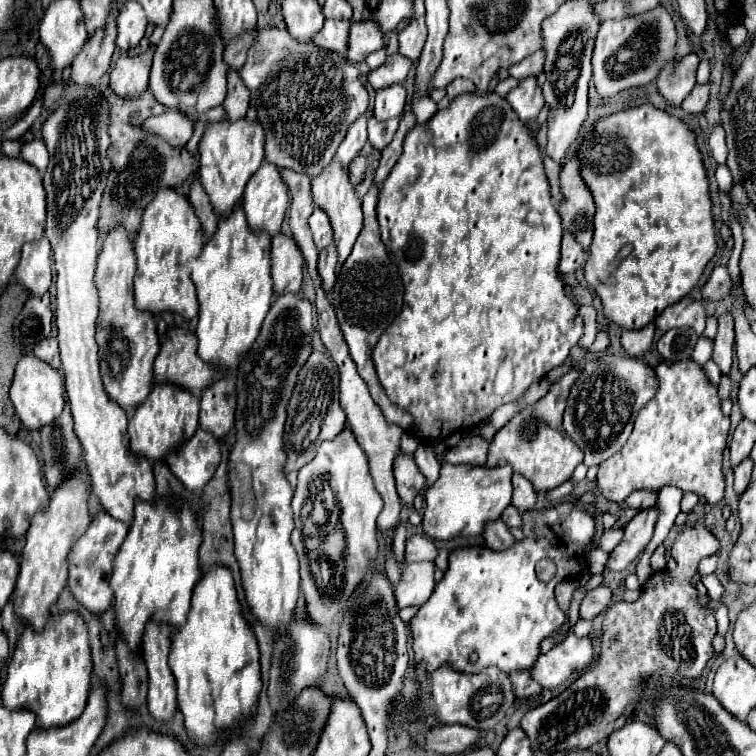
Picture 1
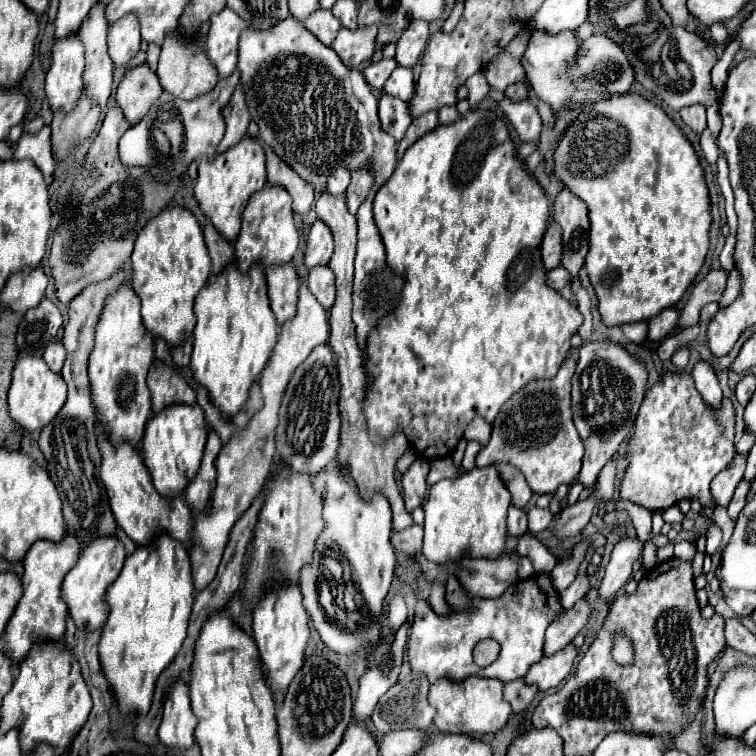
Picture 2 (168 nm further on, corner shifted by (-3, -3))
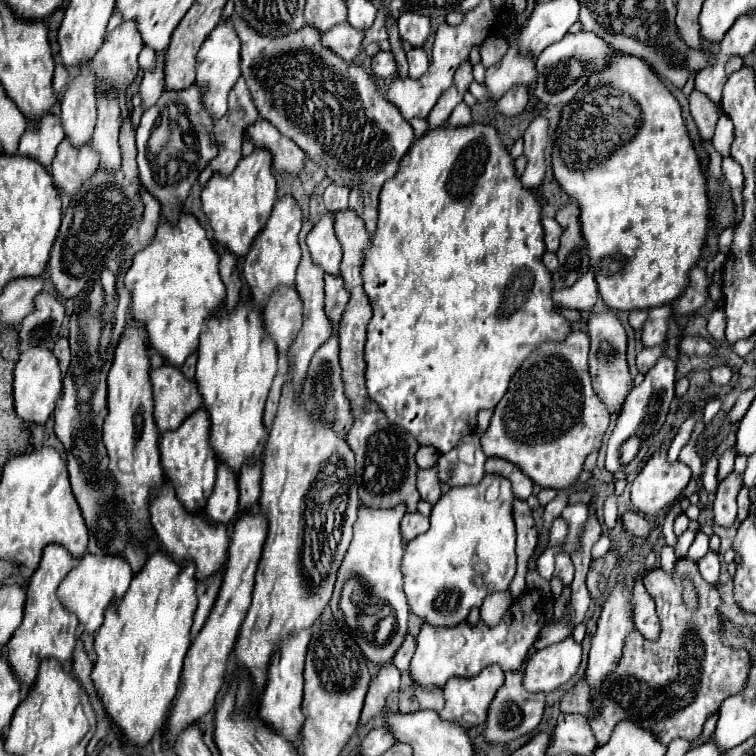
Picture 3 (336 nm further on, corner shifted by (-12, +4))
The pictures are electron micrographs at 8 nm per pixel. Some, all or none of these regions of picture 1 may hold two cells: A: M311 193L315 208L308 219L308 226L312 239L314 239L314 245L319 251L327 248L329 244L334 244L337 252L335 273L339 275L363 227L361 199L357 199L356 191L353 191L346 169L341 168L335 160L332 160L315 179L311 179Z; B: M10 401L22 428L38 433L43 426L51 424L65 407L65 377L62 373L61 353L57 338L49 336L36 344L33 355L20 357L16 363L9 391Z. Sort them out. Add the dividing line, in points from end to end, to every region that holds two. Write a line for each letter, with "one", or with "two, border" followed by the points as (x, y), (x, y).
A: two, border (315, 207), (319, 207), (327, 215), (332, 228), (333, 243)
B: two, border (33, 355), (47, 363), (61, 371)

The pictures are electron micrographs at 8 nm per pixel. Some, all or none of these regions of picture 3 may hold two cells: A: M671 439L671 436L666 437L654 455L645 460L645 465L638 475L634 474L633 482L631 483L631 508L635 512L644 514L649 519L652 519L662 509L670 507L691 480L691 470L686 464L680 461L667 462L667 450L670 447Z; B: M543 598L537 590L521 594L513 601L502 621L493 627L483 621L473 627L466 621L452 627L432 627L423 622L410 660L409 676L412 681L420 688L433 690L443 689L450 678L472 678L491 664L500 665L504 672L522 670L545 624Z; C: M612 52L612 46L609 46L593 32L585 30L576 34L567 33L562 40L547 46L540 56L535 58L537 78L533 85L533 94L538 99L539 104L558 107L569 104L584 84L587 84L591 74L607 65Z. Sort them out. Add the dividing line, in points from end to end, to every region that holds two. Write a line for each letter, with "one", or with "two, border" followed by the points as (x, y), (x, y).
A: one
B: one
C: one

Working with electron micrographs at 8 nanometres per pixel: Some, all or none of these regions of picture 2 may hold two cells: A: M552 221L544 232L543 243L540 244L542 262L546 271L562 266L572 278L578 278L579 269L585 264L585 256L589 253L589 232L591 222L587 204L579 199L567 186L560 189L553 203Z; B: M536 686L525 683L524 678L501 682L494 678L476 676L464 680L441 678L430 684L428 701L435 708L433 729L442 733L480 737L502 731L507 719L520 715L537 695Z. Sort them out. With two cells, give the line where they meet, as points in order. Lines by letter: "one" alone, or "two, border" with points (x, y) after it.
A: two, border (552, 221), (559, 225), (561, 231), (561, 265)
B: two, border (504, 682), (502, 696), (510, 705), (513, 715)

